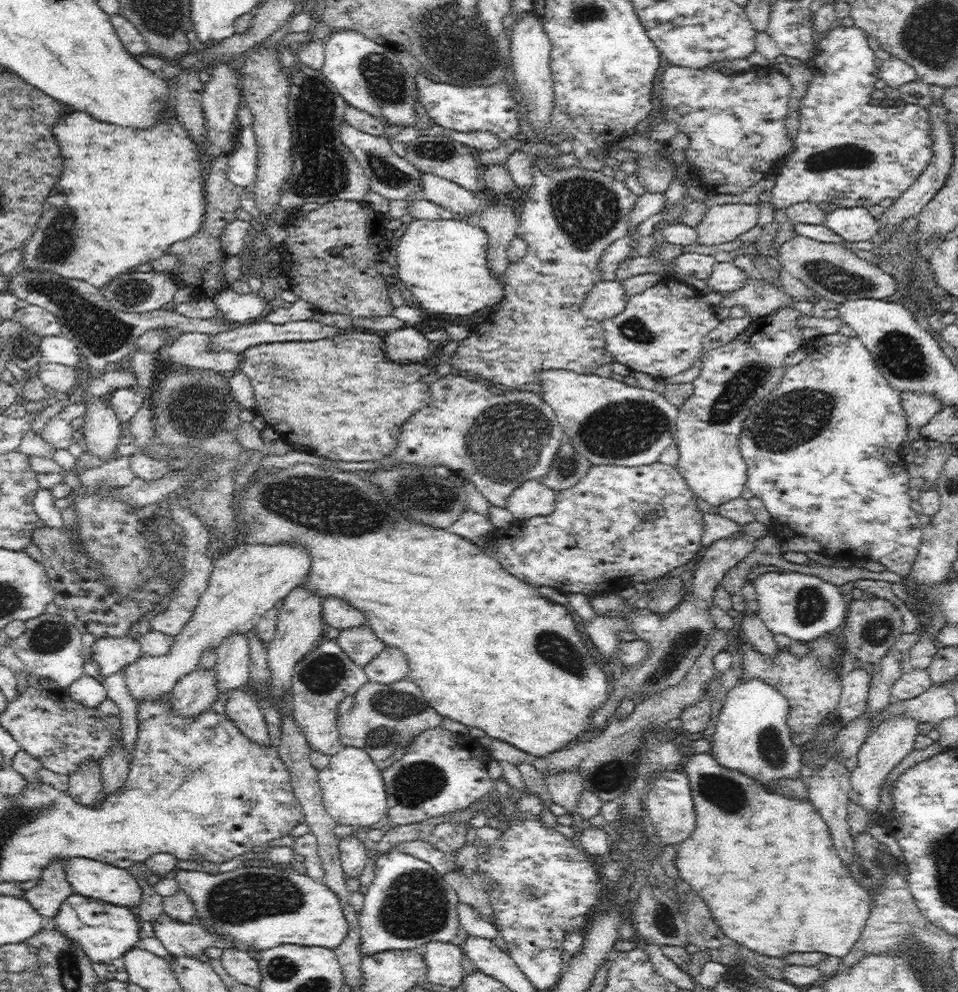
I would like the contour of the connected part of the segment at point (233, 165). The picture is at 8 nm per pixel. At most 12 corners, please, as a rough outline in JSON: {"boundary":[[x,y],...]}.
{"boundary":[[251,126],[241,127],[226,174],[245,188],[254,182],[259,152]]}

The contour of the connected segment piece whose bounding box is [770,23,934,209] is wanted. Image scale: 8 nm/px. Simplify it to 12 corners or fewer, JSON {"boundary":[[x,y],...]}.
{"boundary":[[820,39],[770,204],[897,199],[933,158],[926,107],[870,103],[878,59]]}

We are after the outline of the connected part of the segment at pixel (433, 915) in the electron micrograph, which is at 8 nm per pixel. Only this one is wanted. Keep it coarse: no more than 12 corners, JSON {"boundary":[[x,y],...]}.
{"boundary":[[392,850],[364,894],[360,951],[458,934],[457,893]]}

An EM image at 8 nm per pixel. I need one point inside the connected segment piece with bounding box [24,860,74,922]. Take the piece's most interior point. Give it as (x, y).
(53, 888)

